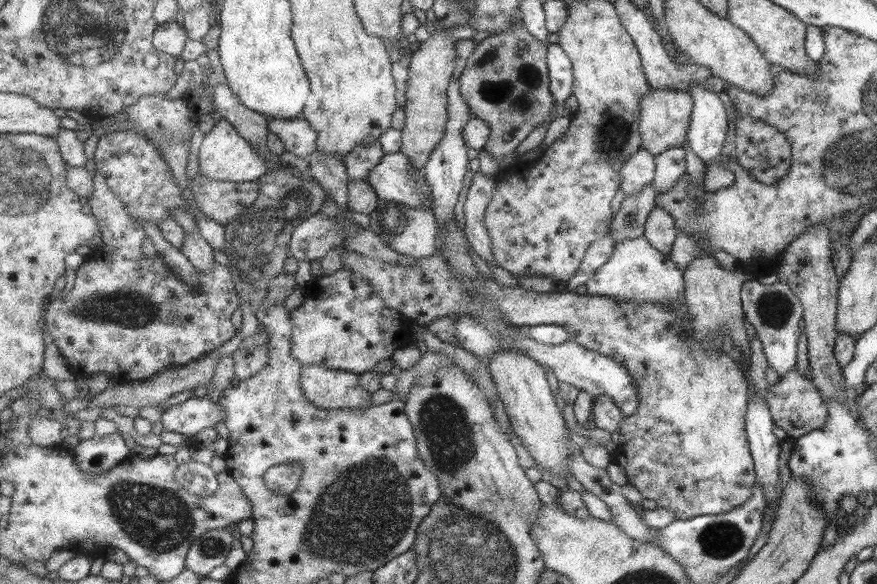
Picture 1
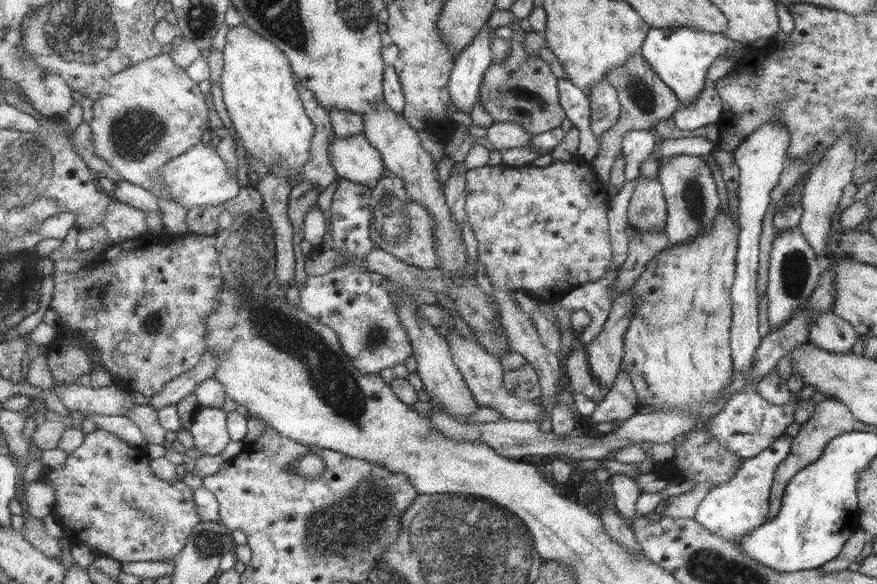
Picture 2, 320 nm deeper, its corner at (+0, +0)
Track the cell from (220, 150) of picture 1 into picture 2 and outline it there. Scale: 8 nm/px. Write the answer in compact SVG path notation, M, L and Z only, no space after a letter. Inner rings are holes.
M199 143L160 168L160 178L170 200L176 200L189 211L196 206L223 206L237 198L242 189L234 175L229 175L225 162L210 143Z

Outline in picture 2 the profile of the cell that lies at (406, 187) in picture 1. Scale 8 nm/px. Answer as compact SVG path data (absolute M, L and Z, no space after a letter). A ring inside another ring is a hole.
M357 133L345 138L332 135L326 151L337 177L372 185L387 175L380 154L366 141L363 134Z

